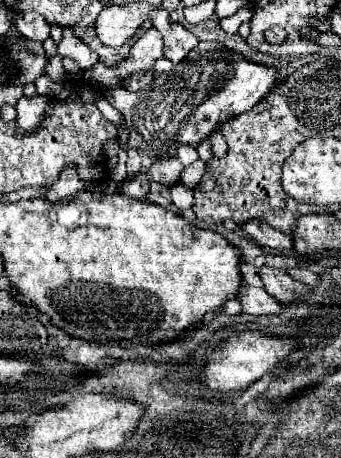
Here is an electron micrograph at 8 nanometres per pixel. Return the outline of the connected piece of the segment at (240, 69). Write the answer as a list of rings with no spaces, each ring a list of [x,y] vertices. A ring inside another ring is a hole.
[[[201,41],[185,61],[173,65],[169,73],[161,73],[145,89],[137,93],[127,93],[123,87],[113,87],[105,91],[105,99],[123,115],[129,133],[129,145],[138,150],[142,160],[142,172],[147,172],[153,159],[171,159],[177,155],[181,145],[197,147],[201,141],[209,139],[227,119],[253,109],[275,83],[277,71],[273,67],[263,67],[245,61],[241,55],[227,51],[217,41]]]

